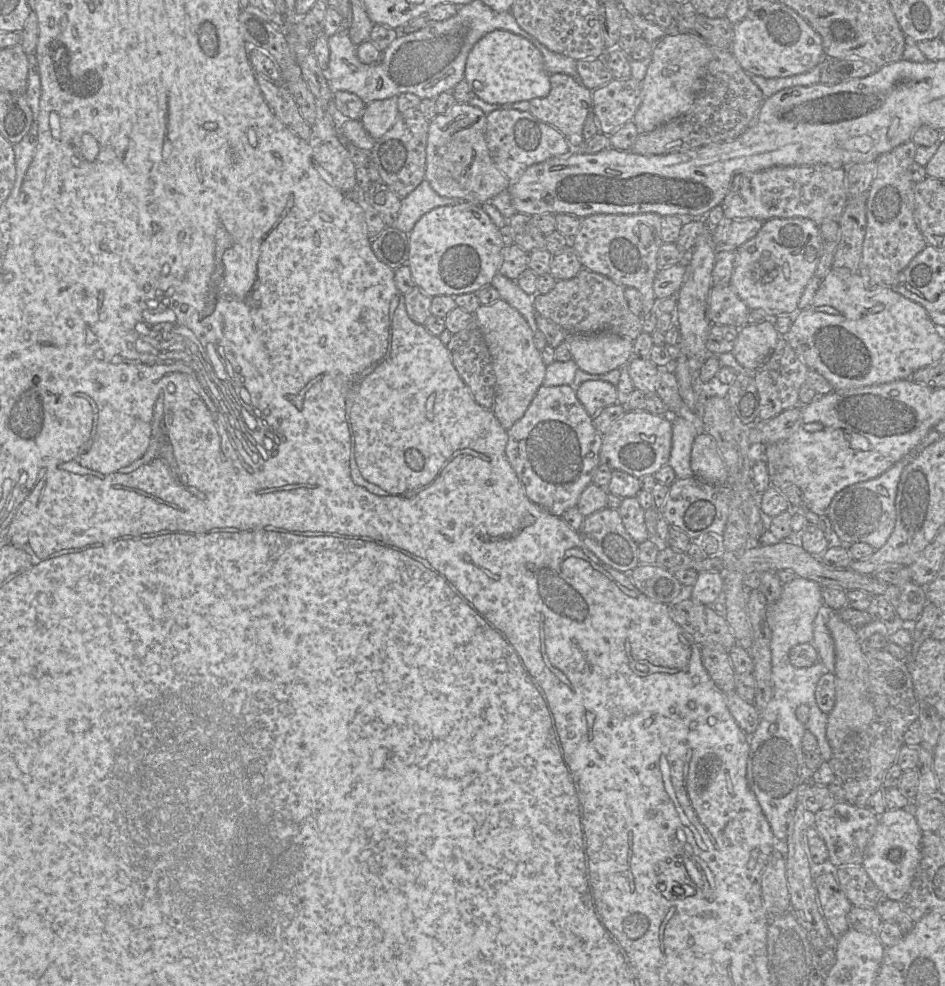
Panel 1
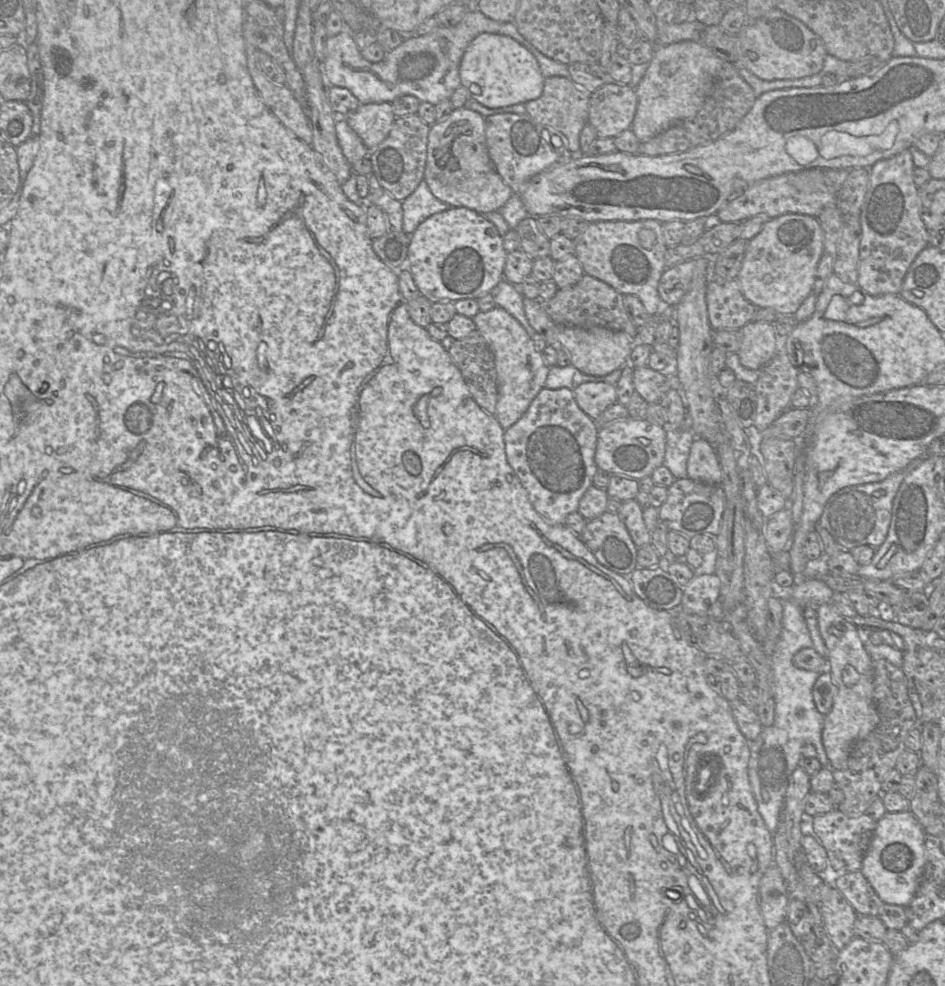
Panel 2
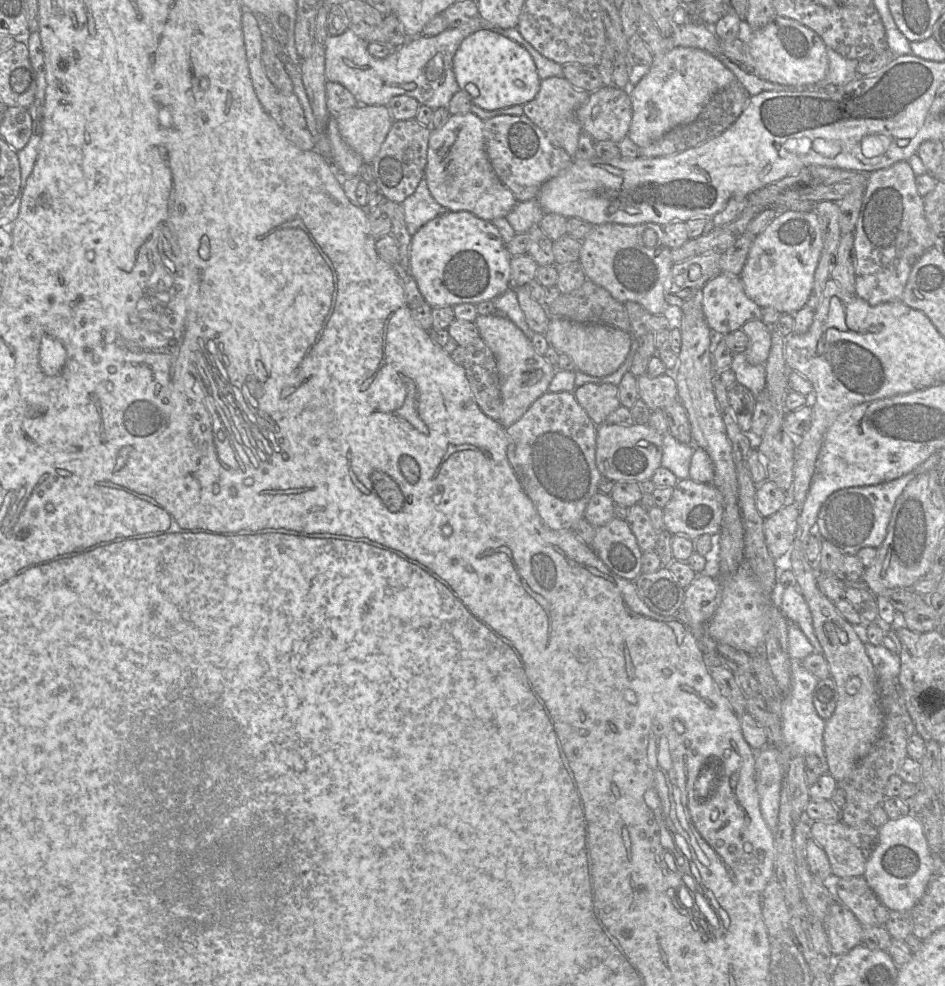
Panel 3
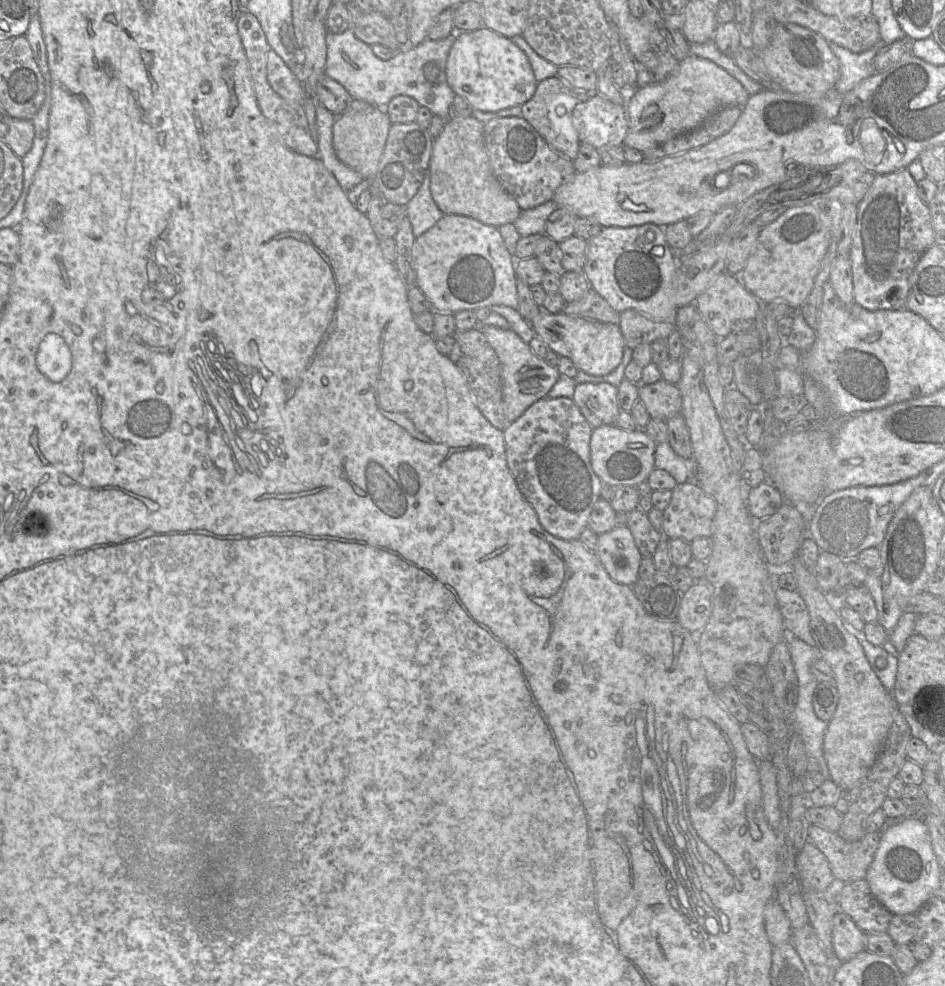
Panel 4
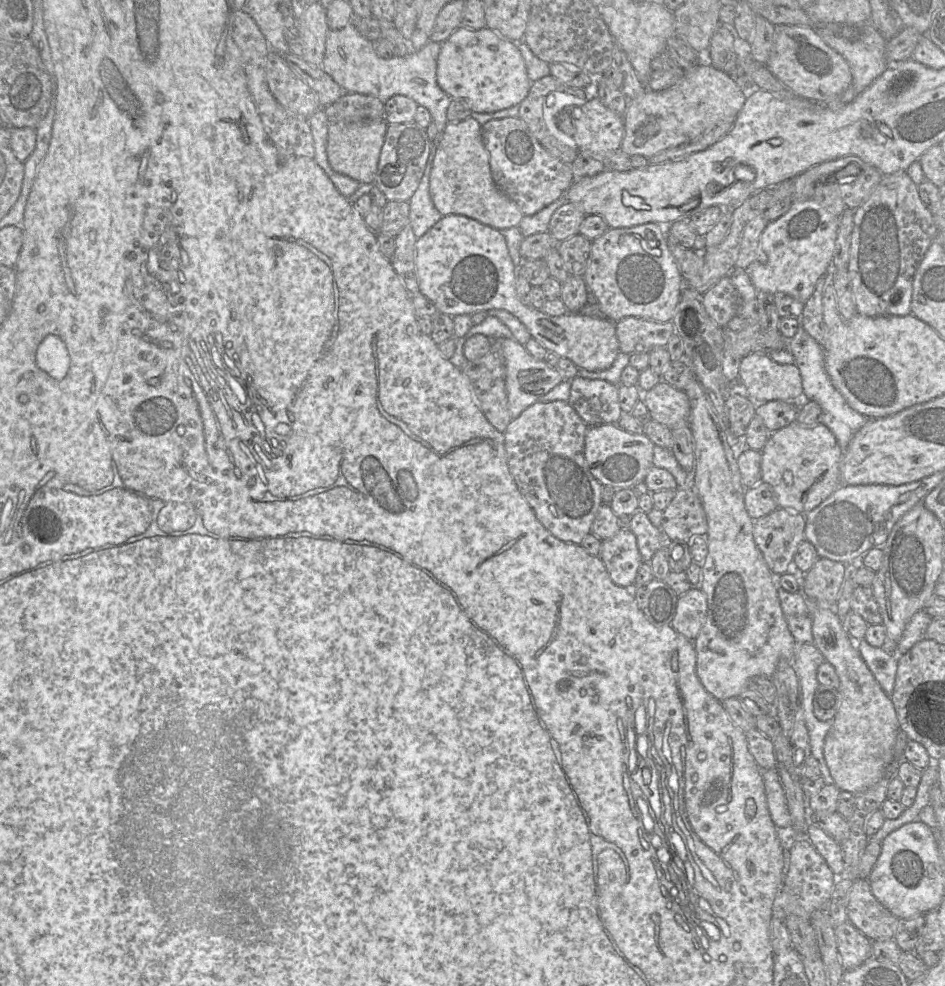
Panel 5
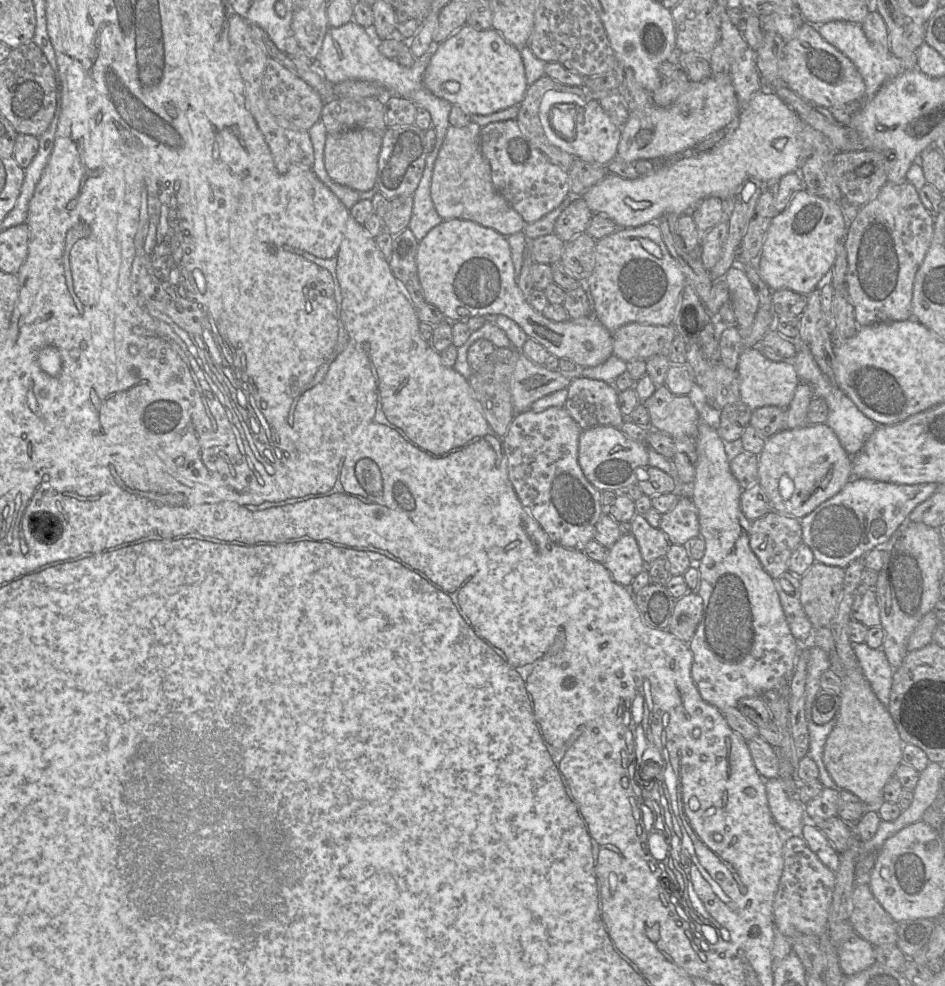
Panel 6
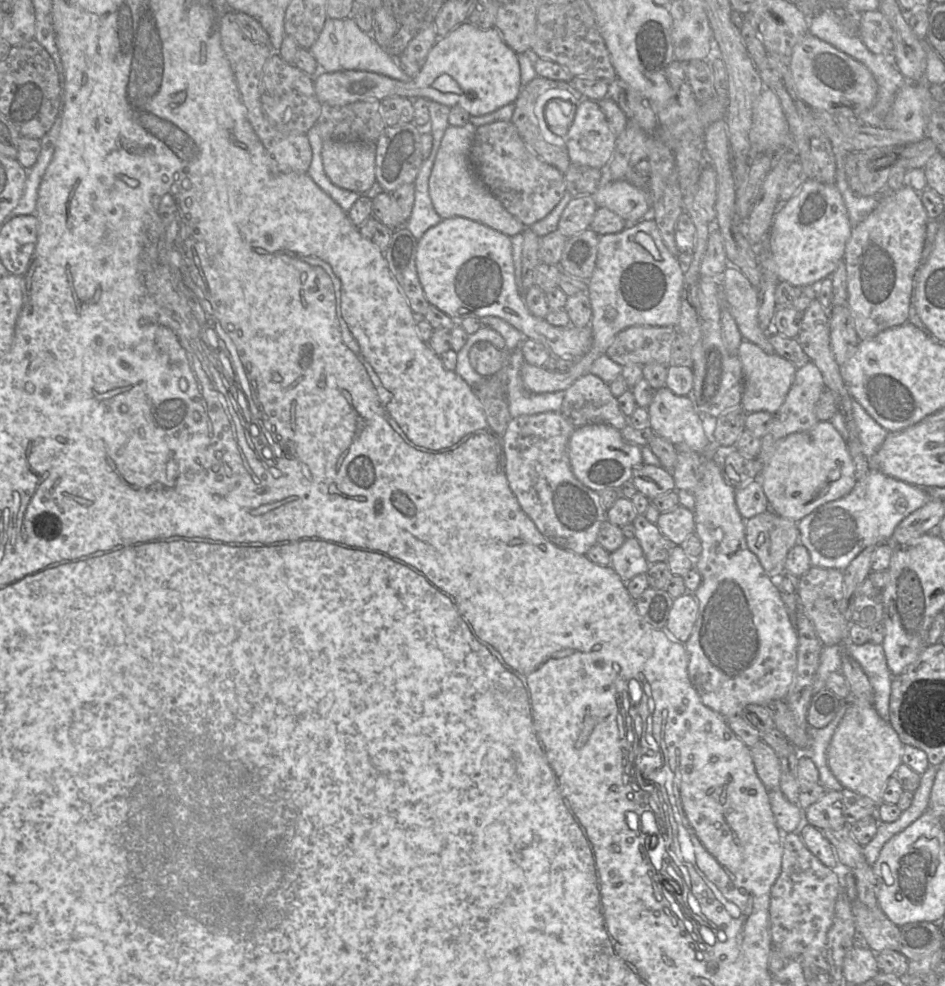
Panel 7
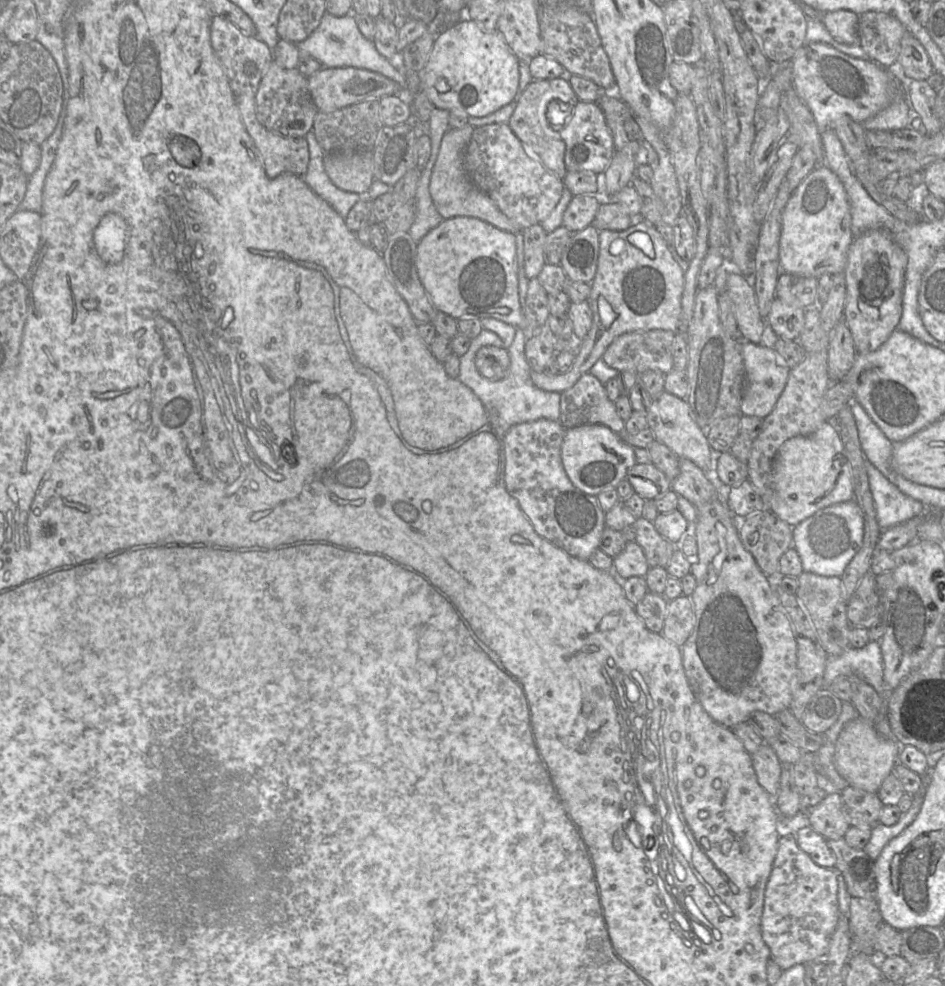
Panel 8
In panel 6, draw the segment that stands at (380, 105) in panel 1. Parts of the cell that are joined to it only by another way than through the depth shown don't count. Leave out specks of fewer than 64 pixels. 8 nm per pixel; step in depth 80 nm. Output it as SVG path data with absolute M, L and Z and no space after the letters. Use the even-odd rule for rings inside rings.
M357 128L338 134L327 134L324 165L329 177L335 183L359 192L369 191L376 186L383 133L378 130Z

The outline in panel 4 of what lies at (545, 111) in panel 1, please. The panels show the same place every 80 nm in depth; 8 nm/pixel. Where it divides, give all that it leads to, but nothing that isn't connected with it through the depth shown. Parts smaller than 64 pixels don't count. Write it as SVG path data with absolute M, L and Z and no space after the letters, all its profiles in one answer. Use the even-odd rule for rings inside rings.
M555 76L538 82L533 97L524 103L523 117L560 156L574 160L578 154L580 140L573 126L572 114L576 105L586 102L592 92L578 90Z

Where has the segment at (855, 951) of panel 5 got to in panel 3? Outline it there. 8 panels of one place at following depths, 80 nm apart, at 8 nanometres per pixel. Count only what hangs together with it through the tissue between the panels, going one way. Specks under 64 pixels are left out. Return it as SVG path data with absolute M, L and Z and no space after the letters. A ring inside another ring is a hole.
M834 896L824 920L831 952L835 958L843 956L862 944L862 925L856 916Z

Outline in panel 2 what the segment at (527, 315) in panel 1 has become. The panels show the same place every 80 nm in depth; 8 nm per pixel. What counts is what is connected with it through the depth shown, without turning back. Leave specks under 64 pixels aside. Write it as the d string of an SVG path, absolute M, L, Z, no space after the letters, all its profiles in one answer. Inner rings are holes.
M501 280L490 291L496 306L499 306L511 314L526 330L529 337L533 340L533 336L537 332L530 326L524 312L523 295L519 290L519 286L514 286L507 280Z

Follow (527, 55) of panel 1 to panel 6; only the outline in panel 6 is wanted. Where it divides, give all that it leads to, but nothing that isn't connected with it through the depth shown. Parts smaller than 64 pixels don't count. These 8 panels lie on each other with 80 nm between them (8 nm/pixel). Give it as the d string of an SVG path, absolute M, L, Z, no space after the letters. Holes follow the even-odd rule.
M465 24L439 43L423 75L423 83L435 96L457 105L471 115L490 115L519 106L528 84L518 50L495 29L476 30Z

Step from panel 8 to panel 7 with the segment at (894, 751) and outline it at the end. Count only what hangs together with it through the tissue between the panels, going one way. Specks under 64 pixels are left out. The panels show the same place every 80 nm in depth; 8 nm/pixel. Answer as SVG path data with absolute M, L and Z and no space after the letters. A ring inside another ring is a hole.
M851 695L843 702L849 705L828 746L828 766L843 788L868 797L875 803L883 803L886 782L902 764L904 744L890 722L882 719L874 706L860 705L853 701Z

